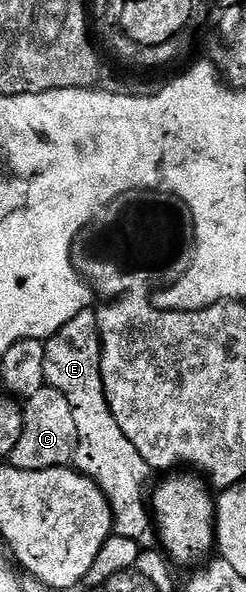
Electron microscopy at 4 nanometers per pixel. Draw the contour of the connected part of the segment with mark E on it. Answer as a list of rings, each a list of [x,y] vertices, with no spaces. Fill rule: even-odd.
[[[94,308],[82,309],[61,331],[48,337],[45,342],[45,379],[47,385],[56,388],[65,395],[72,408],[74,422],[77,423],[77,439],[79,447],[75,453],[73,465],[84,477],[88,477],[105,495],[111,504],[111,519],[113,533],[116,537],[133,539],[141,547],[156,544],[157,529],[153,524],[153,509],[149,504],[149,485],[147,480],[153,477],[153,471],[141,459],[137,447],[125,439],[121,427],[117,427],[117,419],[113,419],[113,411],[107,402],[107,395],[103,390],[103,376],[101,375],[101,359],[103,358],[103,339],[99,336],[99,318]]]

